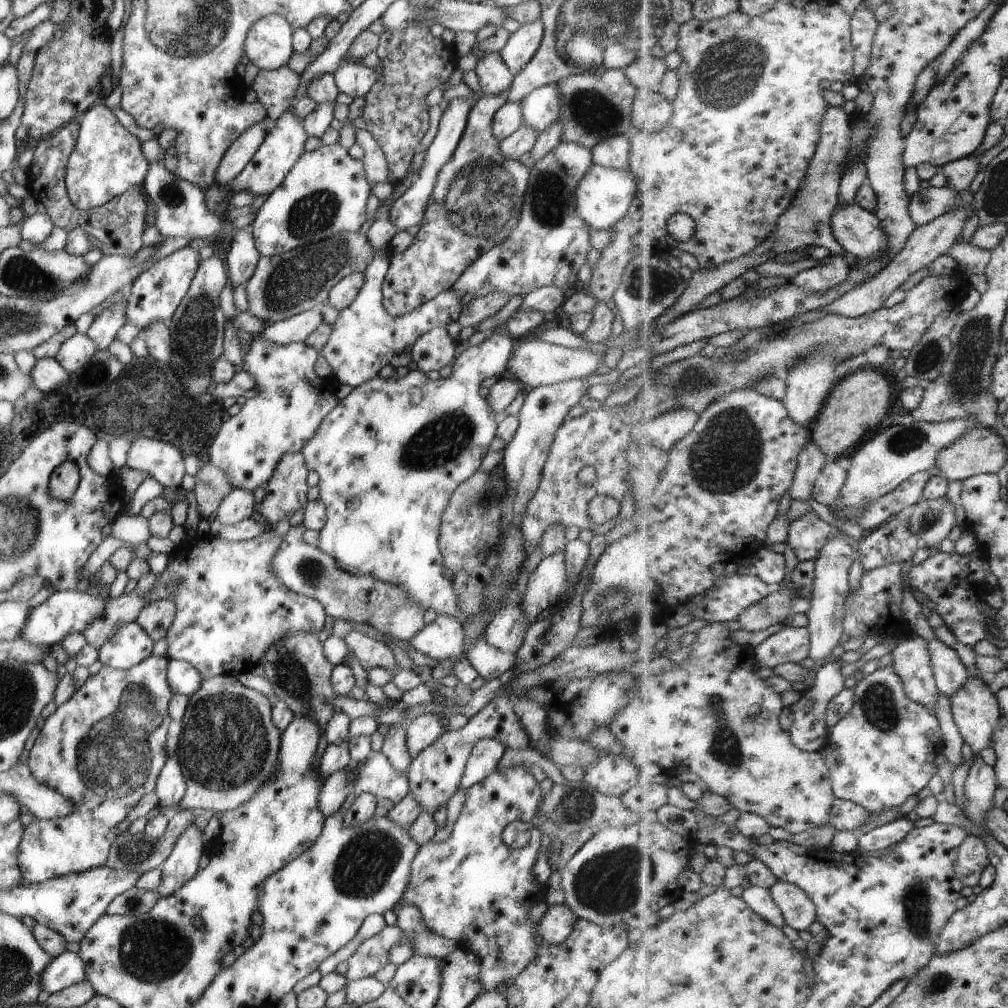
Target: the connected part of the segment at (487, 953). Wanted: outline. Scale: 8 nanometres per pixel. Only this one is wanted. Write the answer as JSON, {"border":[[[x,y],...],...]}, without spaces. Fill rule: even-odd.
{"border":[[[511,765],[508,768],[501,770],[492,770],[491,774],[488,774],[483,780],[476,782],[473,786],[470,786],[464,795],[463,804],[455,822],[453,822],[453,827],[451,834],[447,840],[442,842],[433,843],[425,841],[421,845],[418,845],[417,852],[413,855],[410,862],[410,879],[407,883],[406,889],[401,895],[403,899],[403,904],[412,904],[419,909],[422,914],[422,919],[426,929],[431,931],[433,934],[438,934],[440,937],[451,939],[451,942],[455,942],[455,946],[458,948],[463,948],[464,950],[471,951],[479,959],[480,971],[480,985],[481,992],[495,989],[496,985],[501,982],[509,982],[523,967],[531,960],[534,959],[536,954],[536,948],[539,946],[542,938],[538,933],[537,924],[532,924],[527,918],[527,912],[531,910],[531,906],[535,906],[539,901],[543,901],[544,889],[536,882],[532,873],[532,866],[536,863],[536,858],[539,852],[539,836],[541,836],[542,830],[537,829],[534,823],[534,814],[538,811],[539,801],[542,799],[541,789],[539,789],[539,783],[533,779],[533,776],[525,766],[522,765]],[[520,820],[525,821],[530,824],[530,837],[527,844],[524,844],[520,849],[509,848],[502,841],[502,830],[503,827],[511,821]]]}

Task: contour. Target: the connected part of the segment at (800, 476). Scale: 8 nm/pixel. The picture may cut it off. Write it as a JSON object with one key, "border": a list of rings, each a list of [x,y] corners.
{"border":[[[811,440],[799,455],[794,481],[790,488],[791,499],[804,500],[812,498],[814,482],[821,474],[829,460],[816,442]]]}

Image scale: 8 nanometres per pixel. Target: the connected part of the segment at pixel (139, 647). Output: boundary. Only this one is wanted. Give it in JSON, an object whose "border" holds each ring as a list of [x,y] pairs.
{"border":[[[133,620],[119,627],[98,649],[102,665],[128,669],[151,655],[152,638]]]}

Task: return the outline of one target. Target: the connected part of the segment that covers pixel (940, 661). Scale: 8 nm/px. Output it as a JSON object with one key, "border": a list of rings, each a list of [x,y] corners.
{"border":[[[933,639],[927,642],[940,694],[951,698],[968,681],[967,668],[959,660],[957,652],[941,640]]]}

